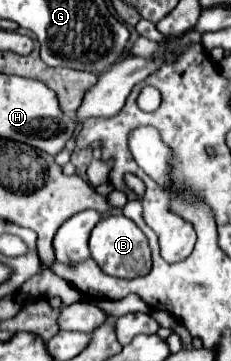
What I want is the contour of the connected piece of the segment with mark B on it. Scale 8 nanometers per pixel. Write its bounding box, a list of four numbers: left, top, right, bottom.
[89,216,151,278]

